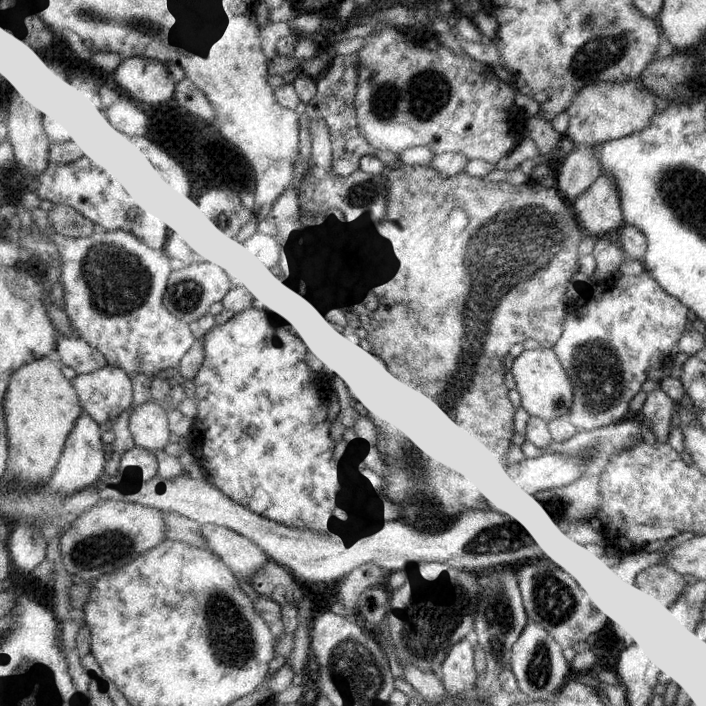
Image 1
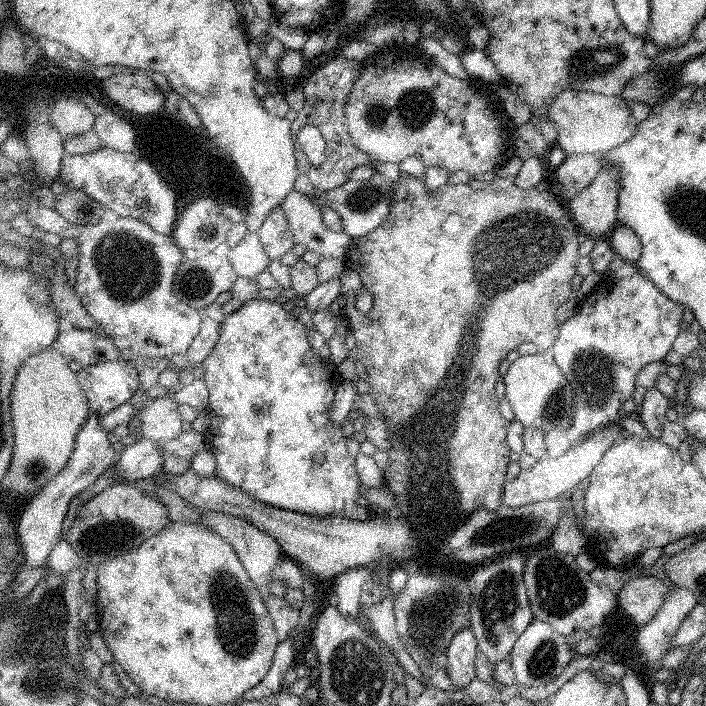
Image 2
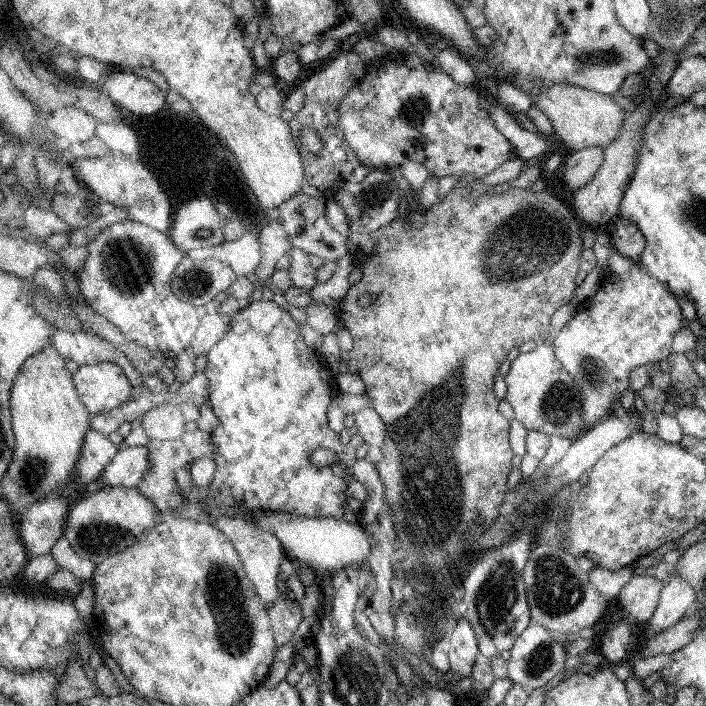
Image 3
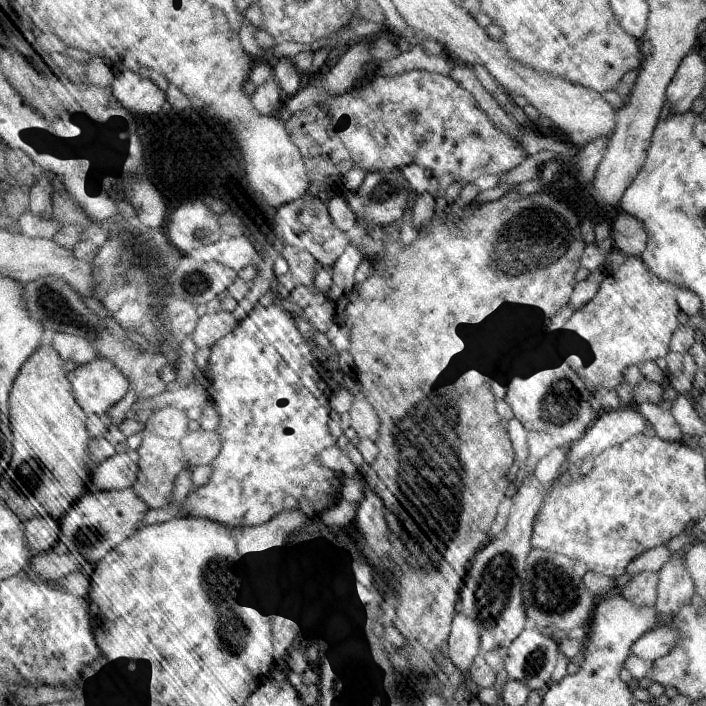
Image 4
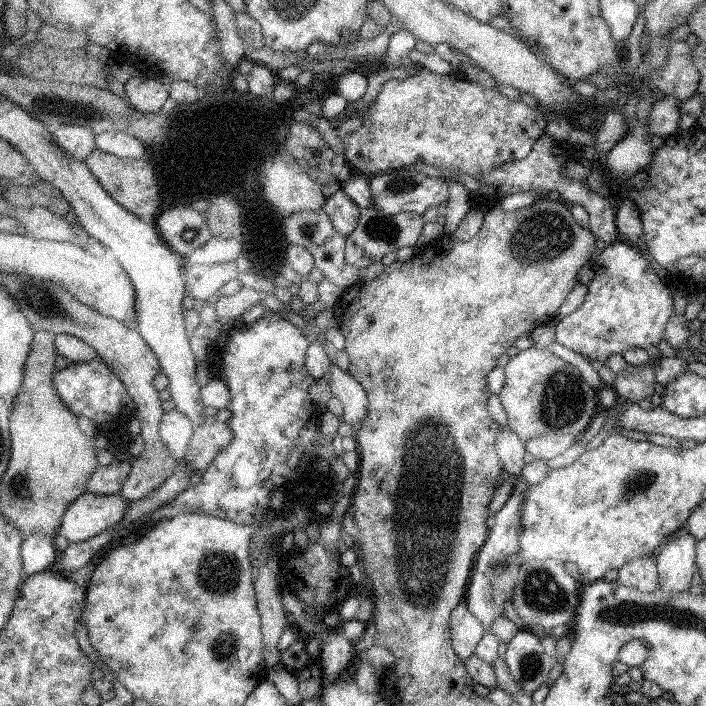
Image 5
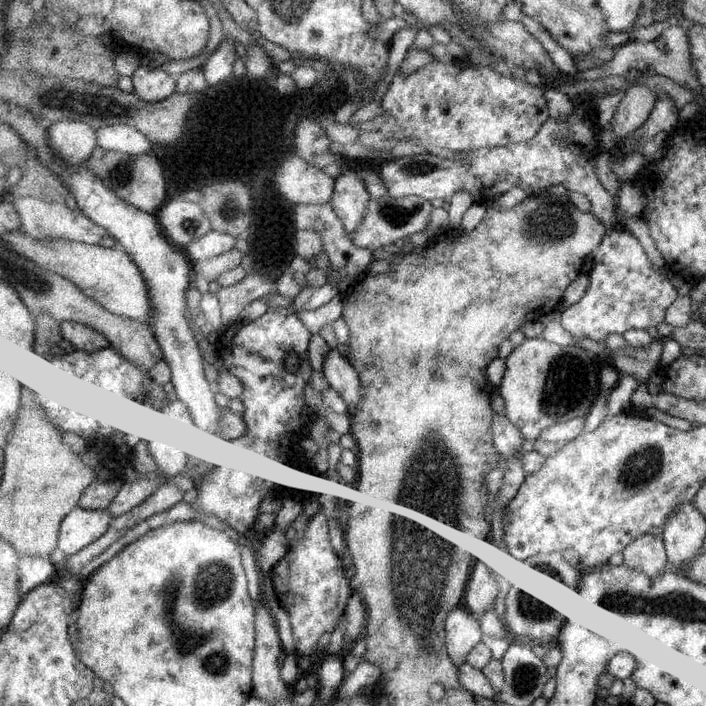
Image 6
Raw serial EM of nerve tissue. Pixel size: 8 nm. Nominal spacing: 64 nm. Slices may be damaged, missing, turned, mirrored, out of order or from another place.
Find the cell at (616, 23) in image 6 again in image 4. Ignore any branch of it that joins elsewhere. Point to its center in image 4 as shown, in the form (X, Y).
(628, 3)

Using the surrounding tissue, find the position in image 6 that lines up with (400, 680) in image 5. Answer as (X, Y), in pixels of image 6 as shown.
(395, 692)

